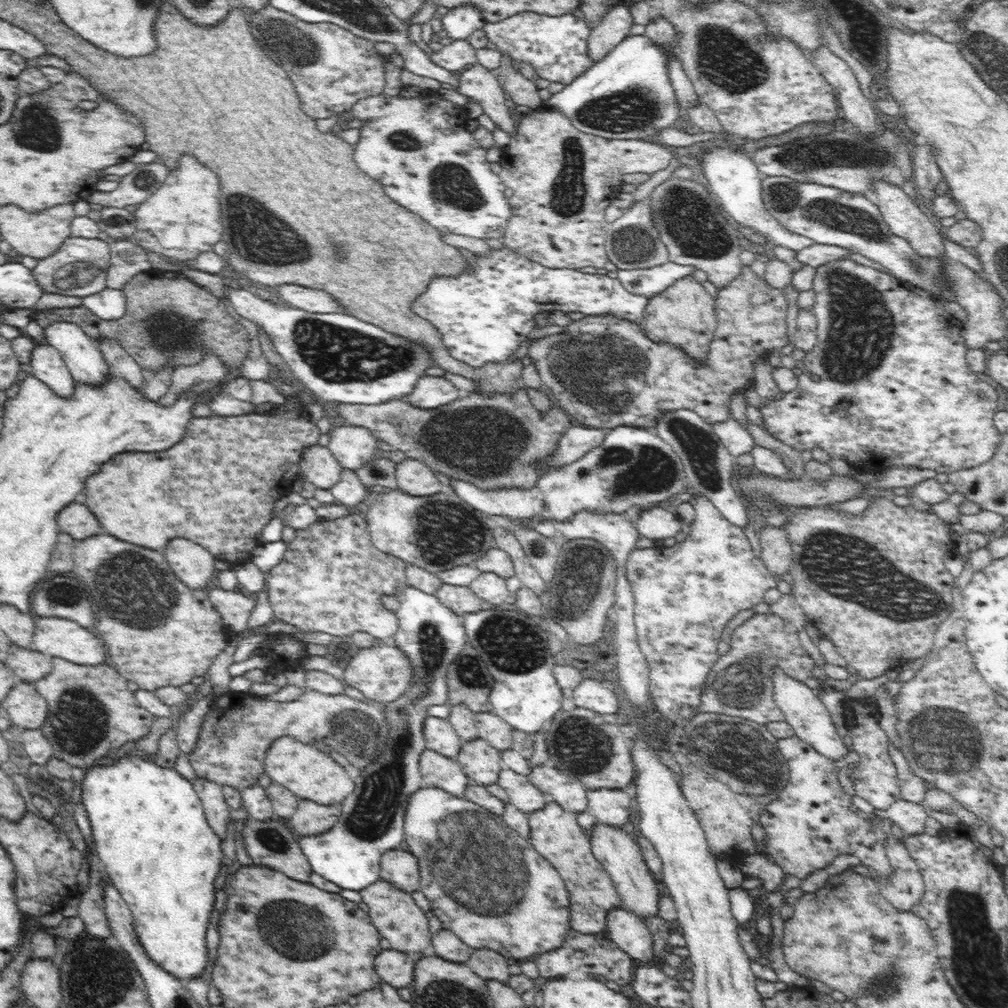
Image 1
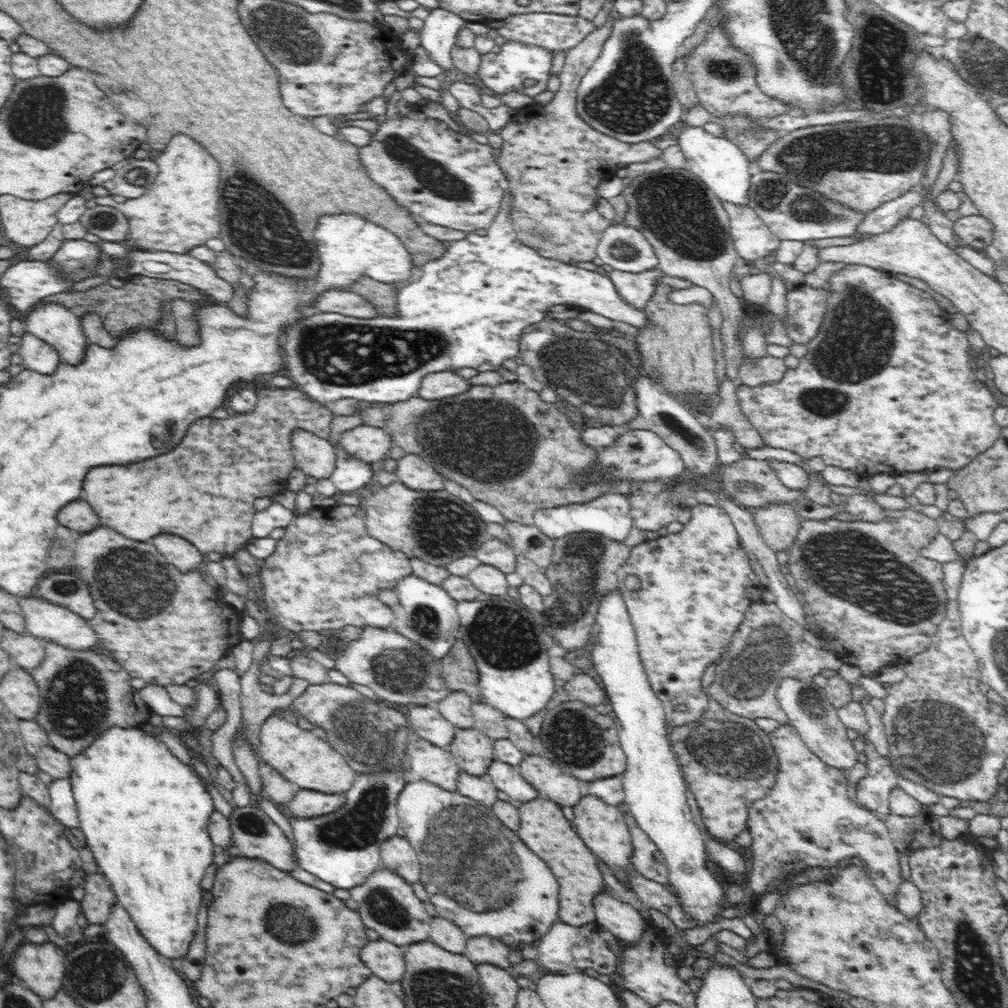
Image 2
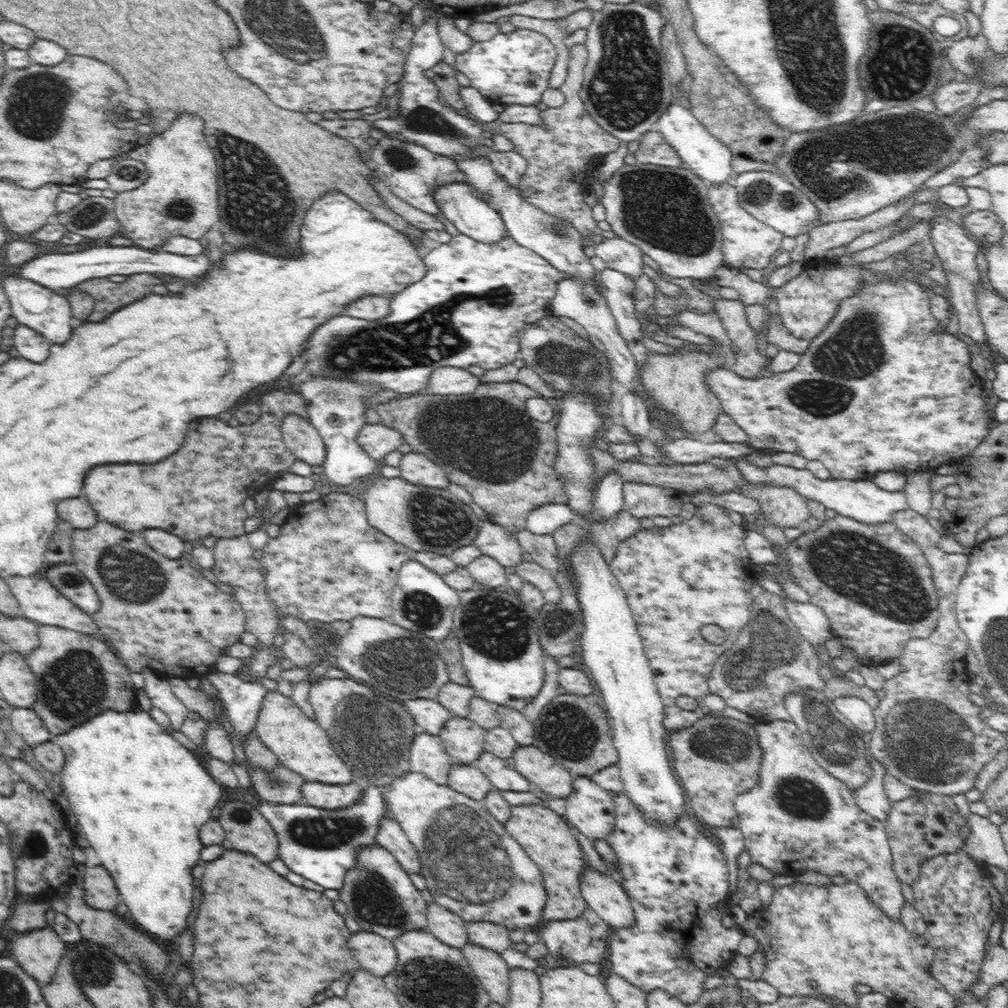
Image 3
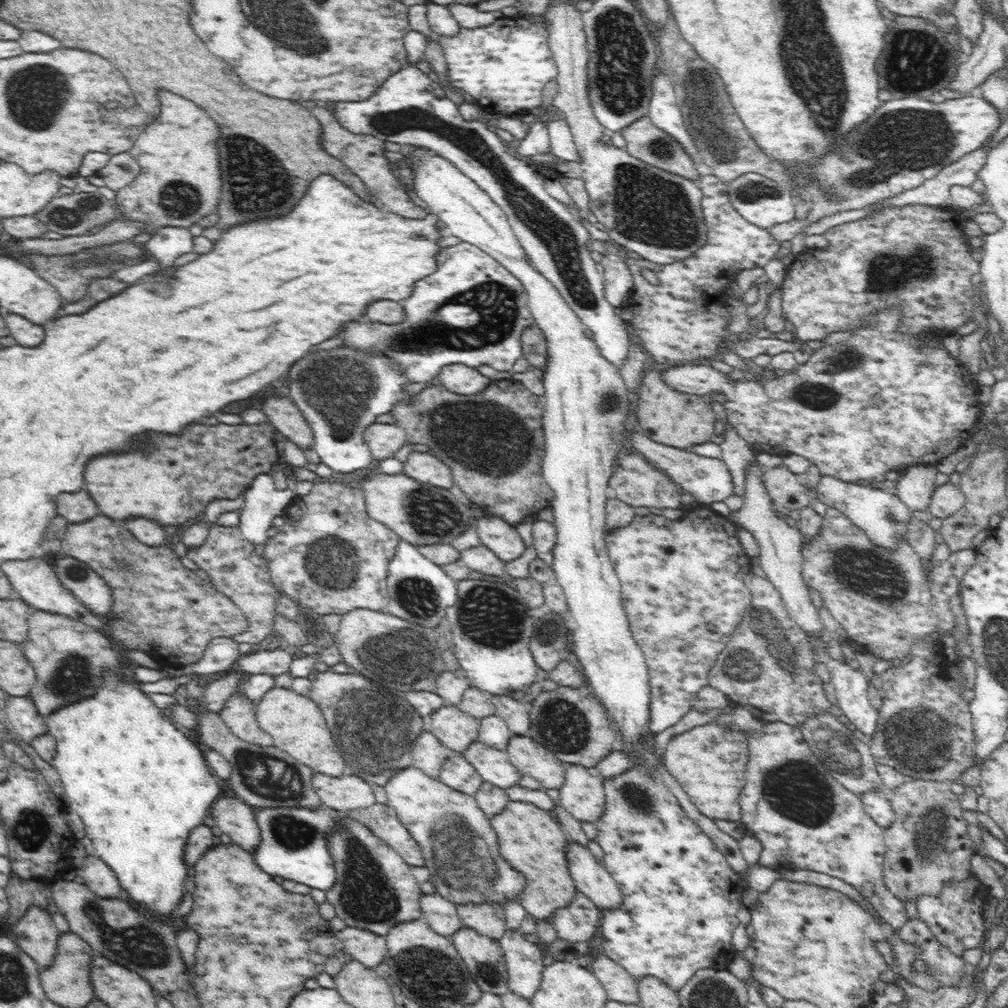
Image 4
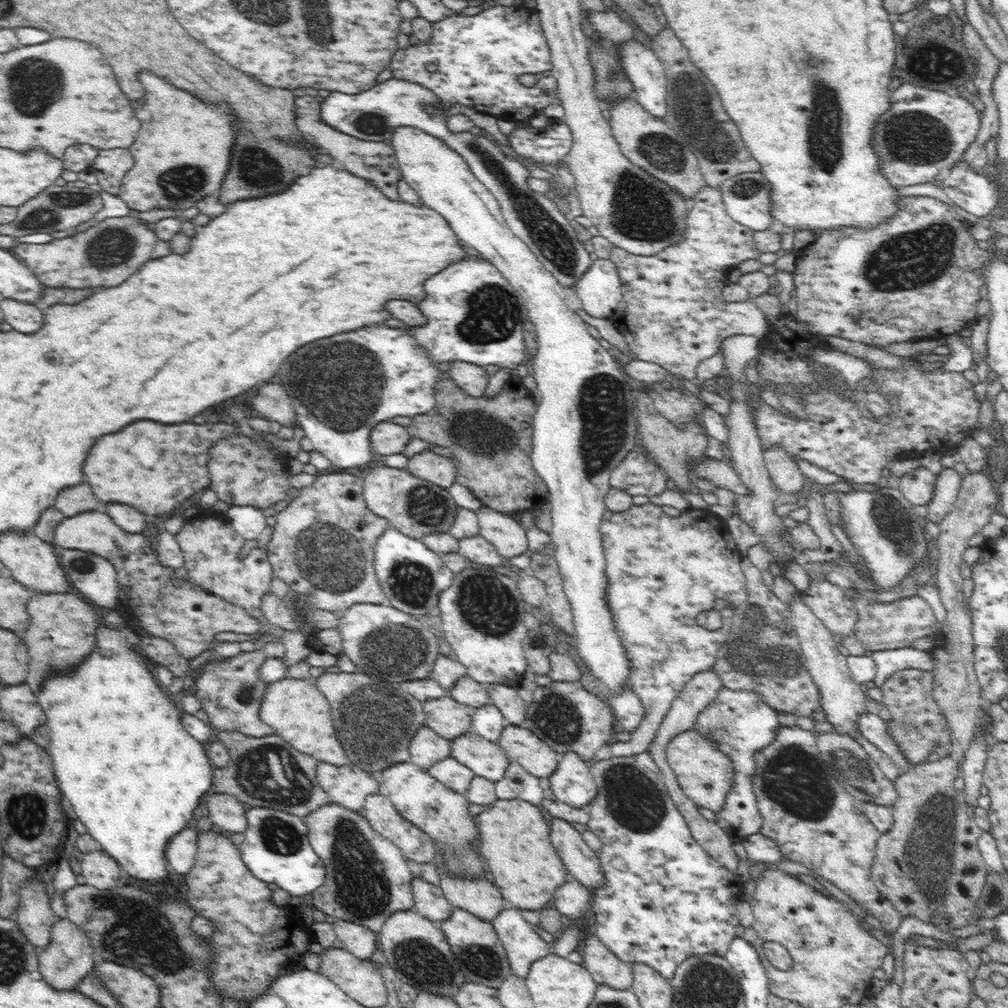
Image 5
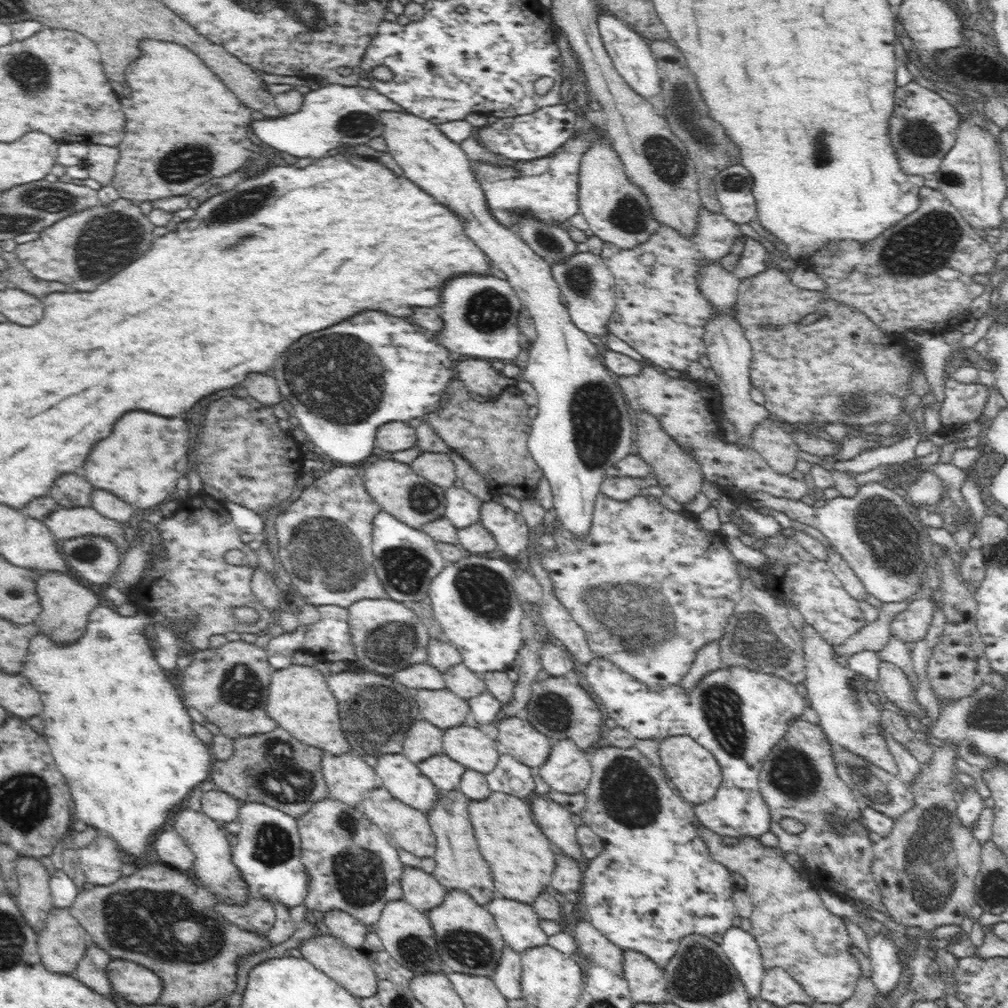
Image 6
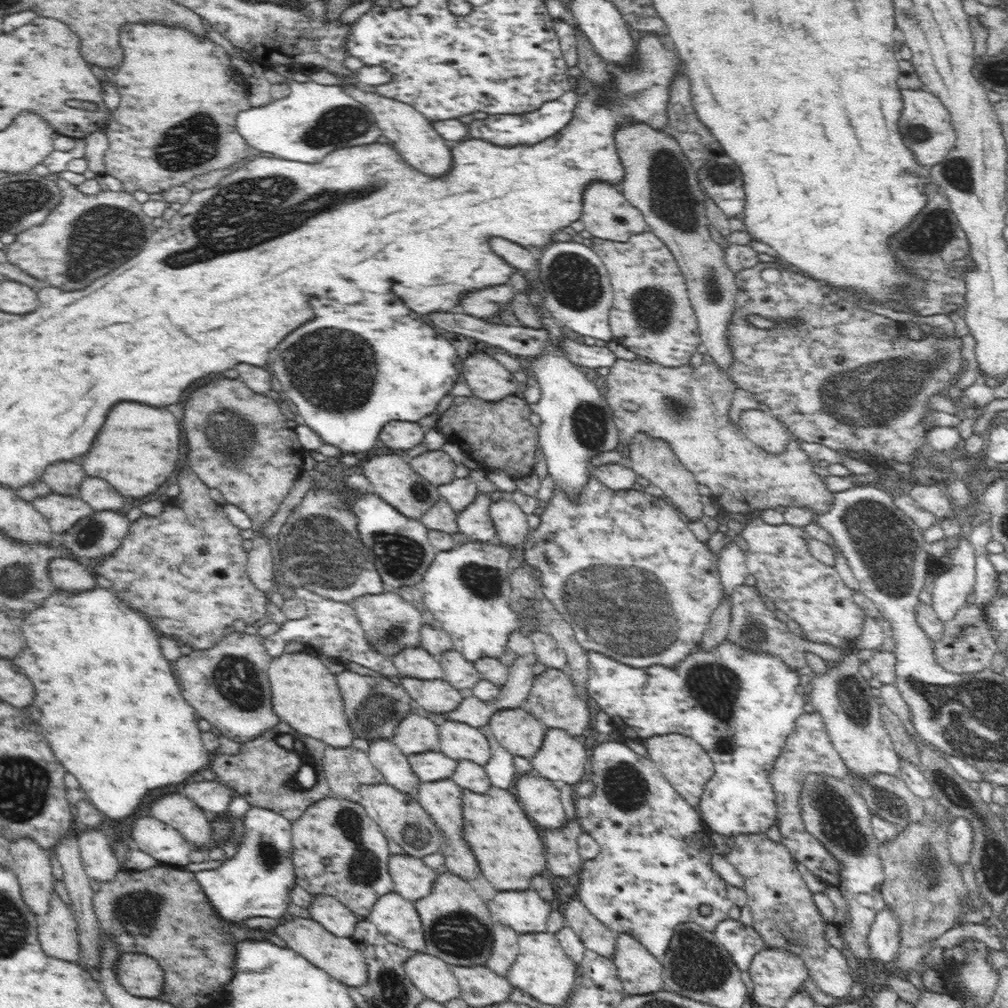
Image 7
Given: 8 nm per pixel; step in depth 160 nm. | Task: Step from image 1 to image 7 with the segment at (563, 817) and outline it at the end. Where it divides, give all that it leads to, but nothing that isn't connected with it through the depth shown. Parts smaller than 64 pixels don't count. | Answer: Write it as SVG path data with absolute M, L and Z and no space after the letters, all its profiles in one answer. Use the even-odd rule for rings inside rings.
M490 787L486 793L463 789L464 839L474 852L480 871L500 892L524 892L532 878L547 871L547 859L539 829L506 789Z

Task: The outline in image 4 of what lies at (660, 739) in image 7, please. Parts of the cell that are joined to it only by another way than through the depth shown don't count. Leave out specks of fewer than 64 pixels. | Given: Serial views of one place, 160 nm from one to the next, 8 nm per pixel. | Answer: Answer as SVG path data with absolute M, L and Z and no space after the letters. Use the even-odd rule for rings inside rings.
M712 722L674 735L663 754L666 770L674 776L696 808L712 819L740 822L740 792L746 782L748 738Z

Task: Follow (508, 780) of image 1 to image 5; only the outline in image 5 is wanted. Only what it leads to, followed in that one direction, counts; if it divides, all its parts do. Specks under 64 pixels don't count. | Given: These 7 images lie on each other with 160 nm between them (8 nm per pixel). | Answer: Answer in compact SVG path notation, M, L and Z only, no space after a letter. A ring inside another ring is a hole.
M470 732L450 741L451 756L467 766L475 776L484 777L495 783L505 776L510 760L496 742Z

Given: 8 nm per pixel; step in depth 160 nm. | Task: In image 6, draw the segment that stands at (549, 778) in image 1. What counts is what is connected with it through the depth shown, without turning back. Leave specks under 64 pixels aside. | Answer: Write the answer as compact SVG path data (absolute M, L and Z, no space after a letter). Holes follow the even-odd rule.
M506 716L495 723L499 752L512 755L518 762L540 768L547 761L553 742L526 719Z

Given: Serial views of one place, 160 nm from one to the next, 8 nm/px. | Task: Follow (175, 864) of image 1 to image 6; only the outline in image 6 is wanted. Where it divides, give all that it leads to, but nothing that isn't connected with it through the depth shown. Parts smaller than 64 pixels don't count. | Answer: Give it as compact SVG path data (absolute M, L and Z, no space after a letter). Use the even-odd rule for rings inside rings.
M99 604L88 621L86 634L80 636L80 639L74 640L70 644L54 643L45 634L34 634L29 640L29 647L21 673L30 681L30 684L38 691L43 707L42 718L44 719L44 732L46 746L49 747L49 754L56 763L60 774L64 775L68 786L70 787L72 805L71 812L74 820L81 820L86 826L94 827L99 834L110 837L116 847L120 846L123 852L135 857L148 856L148 849L153 850L150 840L154 840L160 828L164 828L164 824L170 820L170 812L176 810L176 806L180 806L180 802L189 796L188 792L193 790L197 784L209 779L211 772L210 752L206 749L206 743L203 743L196 733L192 730L193 720L190 718L183 699L176 686L168 680L168 676L164 674L164 670L160 667L160 663L155 657L155 646L144 634L146 626L150 624L150 615L139 612L134 616L124 617L115 612L112 608Z

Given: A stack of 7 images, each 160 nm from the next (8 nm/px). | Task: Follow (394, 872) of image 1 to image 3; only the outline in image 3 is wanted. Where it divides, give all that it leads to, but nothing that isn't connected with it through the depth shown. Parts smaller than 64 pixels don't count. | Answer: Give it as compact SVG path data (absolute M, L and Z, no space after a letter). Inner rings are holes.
M386 816L380 821L379 826L380 830L376 836L378 845L391 852L395 856L396 862L401 865L401 868L404 868L408 875L420 873L422 866L417 850L400 825Z

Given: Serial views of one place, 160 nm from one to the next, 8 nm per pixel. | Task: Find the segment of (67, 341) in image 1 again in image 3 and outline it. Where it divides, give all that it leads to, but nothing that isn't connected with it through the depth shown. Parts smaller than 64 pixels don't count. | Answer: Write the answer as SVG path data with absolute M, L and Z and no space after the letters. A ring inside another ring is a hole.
M8 275L3 279L1 286L9 300L11 316L14 316L19 324L44 335L51 343L66 343L75 324L67 297L36 282L22 278L20 275Z

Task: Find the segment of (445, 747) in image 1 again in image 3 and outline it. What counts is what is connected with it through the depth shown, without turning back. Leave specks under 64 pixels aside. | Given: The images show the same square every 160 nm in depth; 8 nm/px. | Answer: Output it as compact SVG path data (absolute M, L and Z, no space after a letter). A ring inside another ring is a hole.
M414 697L401 703L416 721L418 730L437 737L442 732L444 723L451 717L450 711L435 699Z

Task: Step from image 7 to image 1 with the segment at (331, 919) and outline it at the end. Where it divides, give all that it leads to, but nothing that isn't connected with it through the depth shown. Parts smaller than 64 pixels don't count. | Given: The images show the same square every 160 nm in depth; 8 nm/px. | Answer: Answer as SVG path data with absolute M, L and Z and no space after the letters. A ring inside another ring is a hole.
M382 949L375 956L376 973L384 983L394 988L411 988L414 982L415 961L406 953L394 949Z

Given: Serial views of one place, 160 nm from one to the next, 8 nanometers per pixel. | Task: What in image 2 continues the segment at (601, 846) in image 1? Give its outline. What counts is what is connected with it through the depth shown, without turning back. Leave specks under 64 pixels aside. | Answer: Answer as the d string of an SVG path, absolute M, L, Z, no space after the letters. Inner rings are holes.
M590 793L582 794L572 810L574 815L571 824L581 840L596 855L598 860L614 871L614 876L632 890L631 884L628 883L628 878L630 878L628 870L634 868L634 865L632 865L632 851L634 851L634 848L632 847L632 838L624 814L620 812L616 805L610 805L610 803L606 803L600 797Z

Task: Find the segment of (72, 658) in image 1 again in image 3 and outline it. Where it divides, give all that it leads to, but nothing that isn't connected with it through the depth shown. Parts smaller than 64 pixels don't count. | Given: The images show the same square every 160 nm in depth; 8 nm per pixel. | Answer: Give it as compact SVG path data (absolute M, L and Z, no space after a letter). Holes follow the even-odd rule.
M40 571L30 576L14 576L6 580L9 589L18 601L19 609L21 610L21 616L38 623L39 626L57 626L57 628L66 628L74 632L80 632L87 636L94 636L98 634L99 629L94 624L94 619L91 614L82 611L76 604L69 601L46 577L43 576L43 571Z

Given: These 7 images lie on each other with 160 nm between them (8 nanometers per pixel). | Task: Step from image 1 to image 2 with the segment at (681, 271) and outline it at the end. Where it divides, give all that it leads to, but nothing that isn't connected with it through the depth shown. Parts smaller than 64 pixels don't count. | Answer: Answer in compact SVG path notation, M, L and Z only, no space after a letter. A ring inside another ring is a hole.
M659 267L638 273L622 272L616 269L607 273L612 284L615 284L620 298L641 311L644 311L646 303L655 293L654 280L666 275Z

